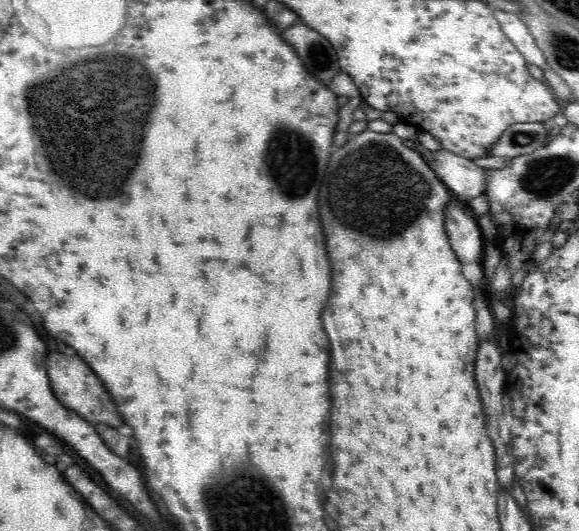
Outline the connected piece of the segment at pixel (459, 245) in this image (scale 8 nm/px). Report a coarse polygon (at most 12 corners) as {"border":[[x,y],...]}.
{"border":[[445,206],[445,228],[463,264],[483,262],[475,216]]}

